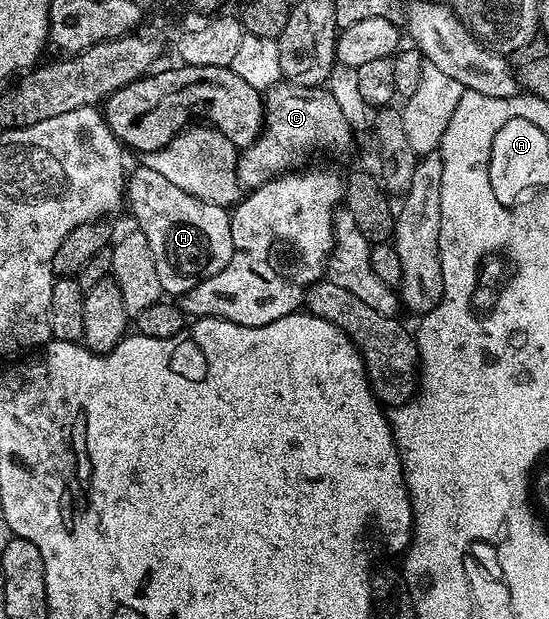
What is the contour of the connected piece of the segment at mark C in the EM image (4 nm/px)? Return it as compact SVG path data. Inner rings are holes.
M278 83L266 90L263 131L253 144L239 153L235 174L244 190L259 189L265 182L294 170L295 157L303 157L314 149L323 153L343 153L355 140L357 134L330 89Z

